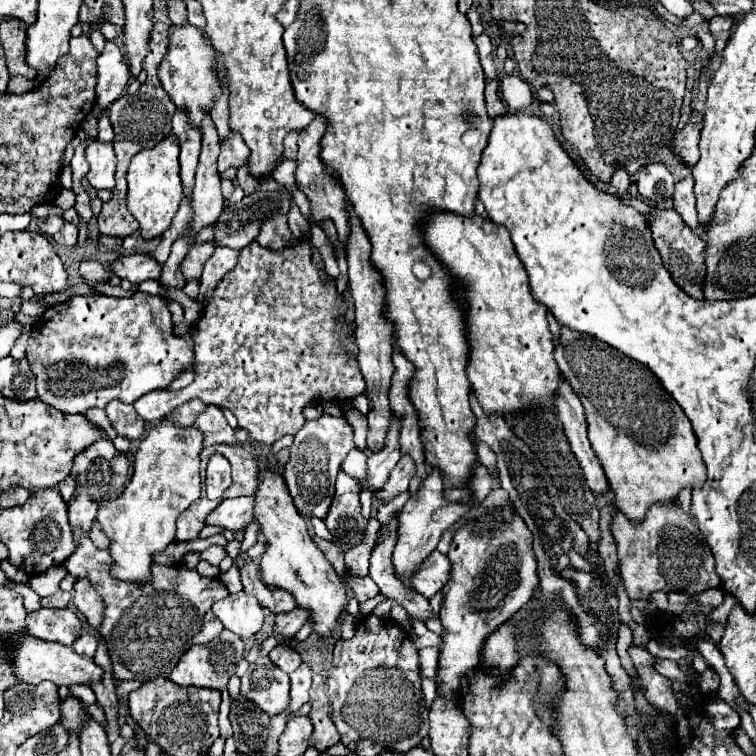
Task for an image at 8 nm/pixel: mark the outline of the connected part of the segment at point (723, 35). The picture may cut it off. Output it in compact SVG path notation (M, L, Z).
M717 15L709 21L709 29L715 39L715 51L723 51L723 47L727 45L727 39L731 35L733 25L735 25L735 19L727 17L727 15Z

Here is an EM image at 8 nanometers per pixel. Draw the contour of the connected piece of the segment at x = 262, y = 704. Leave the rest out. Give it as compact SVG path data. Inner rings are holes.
M269 657L257 659L241 677L241 699L257 705L269 717L283 713L289 707L289 675L271 663Z

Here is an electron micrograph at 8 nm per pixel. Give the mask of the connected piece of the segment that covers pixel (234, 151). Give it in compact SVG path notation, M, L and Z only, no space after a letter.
M229 133L227 141L221 143L221 155L219 155L219 173L223 173L229 167L241 167L247 163L249 149L243 143L243 139L235 133Z

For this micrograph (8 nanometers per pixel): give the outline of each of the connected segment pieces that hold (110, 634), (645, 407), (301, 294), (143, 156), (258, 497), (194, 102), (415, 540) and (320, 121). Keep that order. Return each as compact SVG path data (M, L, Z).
M83 535L79 547L69 557L67 569L73 577L87 577L105 603L97 633L107 643L115 679L137 679L145 683L167 677L189 647L209 643L223 631L223 623L211 611L217 599L229 595L219 579L201 577L185 565L153 563L151 581L137 587L137 583L115 579L111 575L111 563L109 549L97 549L89 535Z
M561 327L557 341L555 361L563 379L571 383L571 389L583 403L589 441L597 459L601 461L609 487L615 493L615 507L619 511L637 523L645 517L649 505L657 501L675 501L681 487L691 487L693 483L705 481L705 463L697 449L697 437L691 421L647 367L619 353L611 345L569 327Z
M257 241L249 243L247 247L241 249L239 253L239 261L235 265L235 269L231 269L213 289L213 297L211 301L203 307L203 315L199 317L199 321L193 325L191 329L191 339L193 339L193 351L195 351L195 363L193 363L193 373L195 373L195 381L179 391L151 391L151 395L143 395L143 399L135 401L135 411L149 423L157 423L161 421L169 411L173 411L175 407L179 407L181 403L189 401L189 399L201 399L207 405L217 405L217 407L227 407L229 411L233 411L233 415L239 421L241 429L247 429L251 433L251 439L261 443L261 445L273 445L277 439L281 439L283 435L295 435L301 427L303 427L303 407L311 401L351 401L355 395L361 395L365 391L365 383L363 377L359 373L357 367L357 347L355 347L355 339L353 339L353 329L349 329L343 323L343 313L345 313L345 301L341 295L337 295L335 291L335 281L323 281L317 267L311 263L311 247L309 243L301 241L295 247L285 247L281 251L271 251L261 247Z
M167 135L155 147L139 151L131 159L131 165L127 171L127 183L129 183L127 207L133 213L133 217L139 221L141 237L143 239L159 237L163 231L169 229L183 197L183 191L181 191L183 187L179 179L179 143L175 135Z
M277 471L259 473L259 487L255 493L255 519L261 523L261 531L269 545L261 555L261 563L259 563L261 581L269 587L289 591L297 607L309 611L307 621L313 625L313 633L323 639L331 637L335 625L345 613L347 585L337 575L333 565L325 559L325 555L311 541L305 519L299 515L297 507L293 505L287 485Z
M193 25L173 27L169 37L169 51L159 67L159 81L169 99L175 103L175 107L187 111L189 123L197 129L201 129L201 121L205 115L211 113L215 101L221 95L221 83L213 71L213 47L203 35L201 29Z
M431 471L425 479L425 485L417 491L415 497L411 497L399 517L399 539L393 551L393 565L397 569L397 577L401 581L405 581L407 577L411 577L411 573L429 557L431 551L435 551L443 531L447 527L451 527L455 521L459 521L465 511L469 511L471 507L467 505L459 505L459 503L451 503L443 499L443 481L439 471Z
M315 117L301 133L299 133L299 153L297 153L297 171L295 171L295 181L297 187L307 195L309 203L311 203L311 211L309 211L309 219L321 227L321 221L331 219L335 229L337 229L337 239L343 245L343 249L347 249L347 239L351 233L351 215L345 209L345 193L339 189L341 185L337 183L337 179L325 169L323 161L319 159L319 141L321 135L325 133L325 119L323 117Z

